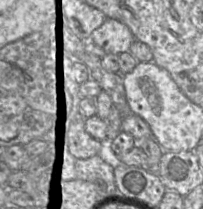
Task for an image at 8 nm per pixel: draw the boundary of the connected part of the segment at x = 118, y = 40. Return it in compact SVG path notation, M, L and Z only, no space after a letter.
M107 18L104 23L92 34L92 41L103 53L119 55L129 52L131 45L136 41L130 28L124 23Z

